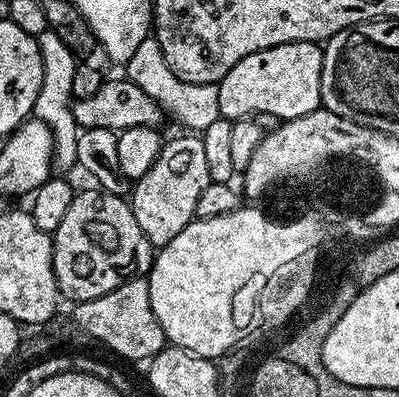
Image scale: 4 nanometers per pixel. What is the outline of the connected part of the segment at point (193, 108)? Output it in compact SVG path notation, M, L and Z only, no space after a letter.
M151 35L143 39L130 61L123 65L123 71L124 76L136 83L151 99L155 99L168 116L170 113L179 124L186 125L189 128L186 130L203 131L221 117L217 85L183 83L183 79L179 79L175 71L167 67L167 59L163 59L163 51Z

